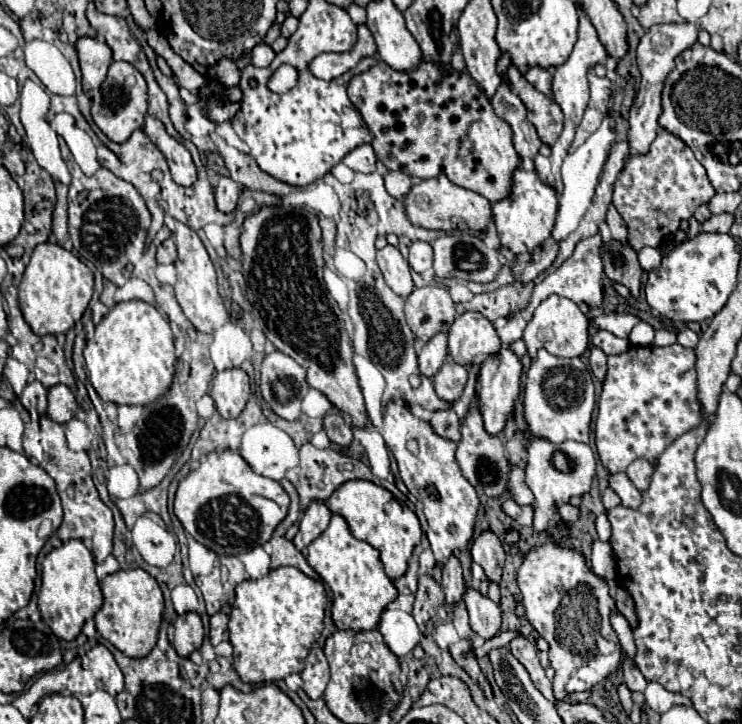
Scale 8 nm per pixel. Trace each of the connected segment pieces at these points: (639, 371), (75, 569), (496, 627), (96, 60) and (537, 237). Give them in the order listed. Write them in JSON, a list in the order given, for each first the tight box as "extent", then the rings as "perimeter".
[{"extent":[596,343,702,473],"perimeter":[[[678,343],[670,345],[670,347],[632,347],[628,349],[626,353],[618,355],[618,357],[610,357],[608,359],[608,373],[606,373],[606,379],[604,379],[604,387],[602,387],[602,395],[600,395],[600,403],[598,403],[598,419],[596,419],[596,449],[598,449],[598,455],[600,455],[600,461],[604,463],[604,467],[610,471],[610,473],[616,473],[616,471],[626,471],[626,467],[638,459],[638,457],[644,457],[648,459],[650,463],[654,463],[658,459],[658,455],[666,449],[666,445],[670,445],[676,437],[680,437],[684,431],[700,425],[702,421],[702,409],[698,405],[698,399],[696,399],[696,377],[694,377],[694,351],[692,349],[684,349],[680,347]]]},{"extent":[38,539,102,641],"perimeter":[[[72,539],[46,555],[46,559],[42,561],[41,577],[38,609],[42,613],[42,621],[52,629],[58,639],[74,641],[80,635],[82,625],[88,619],[94,618],[102,605],[102,591],[94,573],[92,553],[84,547],[82,541]]]},{"extent":[464,589,500,639],"perimeter":[[[466,589],[464,601],[470,613],[472,631],[482,639],[494,637],[500,631],[500,607],[476,589]]]},{"extent":[78,37,112,91],"perimeter":[[[84,37],[78,39],[78,59],[82,69],[82,87],[84,91],[98,89],[106,79],[108,65],[112,63],[112,53],[106,43],[98,43],[96,39]]]},{"extent":[492,167,558,255],"perimeter":[[[520,167],[514,171],[512,179],[514,179],[514,187],[510,197],[492,205],[498,239],[500,239],[500,245],[510,249],[514,255],[532,253],[552,235],[556,211],[558,211],[558,197],[554,189],[550,189],[546,183],[540,181],[536,171],[526,171]]]}]

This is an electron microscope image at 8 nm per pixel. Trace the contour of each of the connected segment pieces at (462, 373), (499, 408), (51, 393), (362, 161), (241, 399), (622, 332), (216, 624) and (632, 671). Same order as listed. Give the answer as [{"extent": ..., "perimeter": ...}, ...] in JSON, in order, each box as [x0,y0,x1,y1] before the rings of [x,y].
[{"extent":[434,361,468,403],"perimeter":[[[446,361],[444,367],[434,375],[434,389],[438,397],[446,403],[454,403],[462,397],[464,385],[468,379],[468,369],[464,365],[458,365],[454,361]]]},{"extent":[478,347,522,435],"perimeter":[[[502,347],[502,351],[490,361],[486,361],[478,373],[478,403],[480,403],[480,413],[484,417],[484,429],[488,435],[500,435],[512,417],[514,403],[520,393],[520,375],[522,375],[522,365],[518,357],[508,349]]]},{"extent":[48,385,78,423],"perimeter":[[[66,385],[48,389],[48,417],[56,423],[68,423],[78,413],[78,403]]]},{"extent":[342,145,376,173],"perimeter":[[[372,145],[356,147],[342,159],[342,163],[360,173],[374,173],[376,171],[376,155],[374,155]]]},{"extent":[212,369,250,419],"perimeter":[[[226,369],[212,379],[212,399],[222,417],[234,419],[244,411],[250,397],[250,379],[244,369]]]},{"extent":[596,313,640,337],"perimeter":[[[618,313],[618,315],[602,315],[596,319],[596,325],[600,329],[612,329],[612,333],[616,337],[628,337],[632,327],[638,323],[640,319],[628,313]]]},{"extent":[210,613,228,645],"perimeter":[[[216,613],[210,617],[210,641],[212,645],[228,641],[228,615]]]},{"extent":[622,659,646,691],"perimeter":[[[624,659],[622,669],[624,669],[624,681],[626,681],[626,685],[628,685],[630,691],[644,691],[644,689],[646,689],[646,679],[644,679],[642,673],[632,665],[632,661]]]}]

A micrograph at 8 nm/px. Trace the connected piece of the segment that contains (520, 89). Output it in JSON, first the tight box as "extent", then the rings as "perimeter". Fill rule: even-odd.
{"extent":[508,69,562,147],"perimeter":[[[510,69],[508,73],[512,89],[522,97],[526,109],[528,109],[528,121],[536,127],[538,137],[542,139],[544,145],[552,147],[556,139],[562,133],[562,111],[558,109],[558,103],[552,97],[546,97],[538,93],[524,77],[518,73],[518,69]]]}

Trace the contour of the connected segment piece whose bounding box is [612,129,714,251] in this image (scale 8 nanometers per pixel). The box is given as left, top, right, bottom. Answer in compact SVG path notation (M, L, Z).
M660 129L646 157L630 157L614 183L612 203L626 221L628 241L634 251L642 247L660 247L664 237L674 235L680 229L682 219L690 219L700 203L708 203L714 197L714 189L706 177L704 167L696 161L694 153L684 141Z

